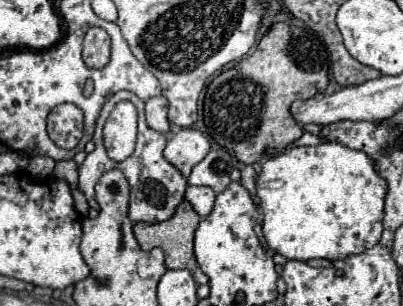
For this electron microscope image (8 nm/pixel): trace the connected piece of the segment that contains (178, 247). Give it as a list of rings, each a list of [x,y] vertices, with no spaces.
[[[182,201],[172,219],[162,221],[162,223],[154,223],[154,225],[136,223],[134,225],[134,235],[136,235],[136,241],[140,243],[140,247],[144,251],[160,247],[164,251],[164,255],[166,255],[166,267],[168,269],[188,269],[198,285],[208,285],[208,277],[198,267],[196,257],[194,257],[194,231],[198,227],[198,223],[200,223],[200,215],[194,211],[194,207],[188,201]]]

